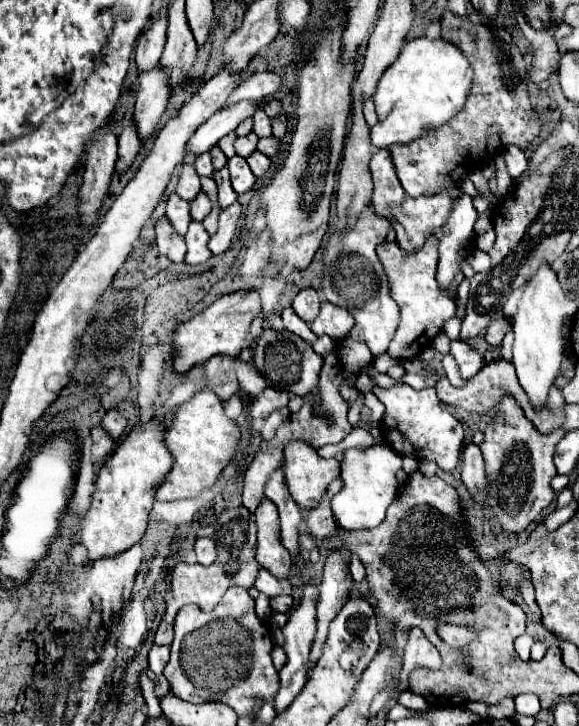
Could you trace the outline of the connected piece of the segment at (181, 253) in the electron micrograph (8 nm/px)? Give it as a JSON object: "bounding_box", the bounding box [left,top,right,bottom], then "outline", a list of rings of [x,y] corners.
{"bounding_box":[155,216,185,262],"outline":[[[165,216],[155,222],[155,246],[159,254],[167,256],[173,262],[183,262],[185,258],[185,240],[175,232]]]}

